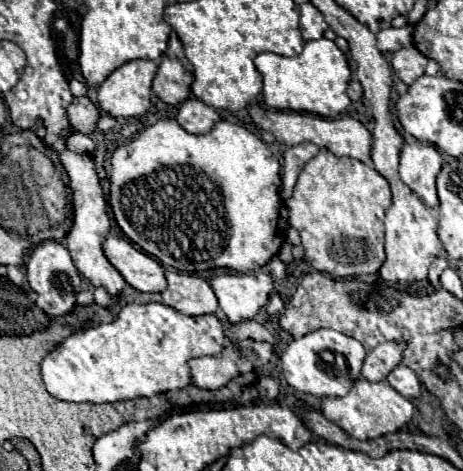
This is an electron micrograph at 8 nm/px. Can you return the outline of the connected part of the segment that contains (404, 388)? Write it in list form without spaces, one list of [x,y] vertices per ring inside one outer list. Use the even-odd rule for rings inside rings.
[[[398,365],[388,375],[388,383],[406,399],[420,399],[420,395],[422,395],[422,383],[420,383],[418,375],[404,365]]]

